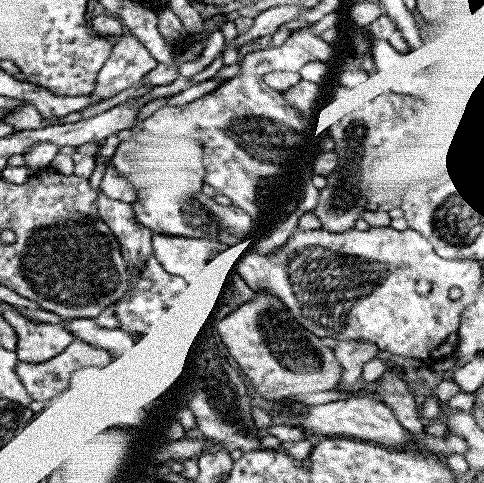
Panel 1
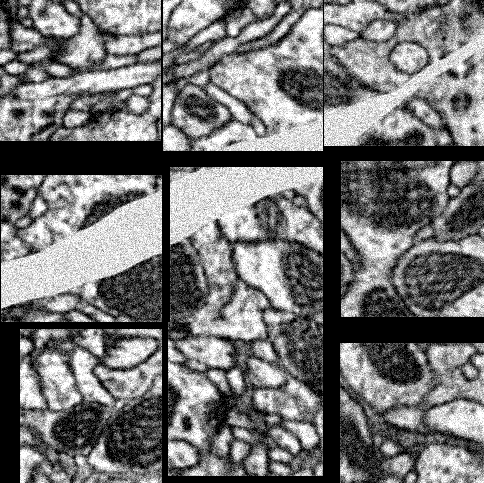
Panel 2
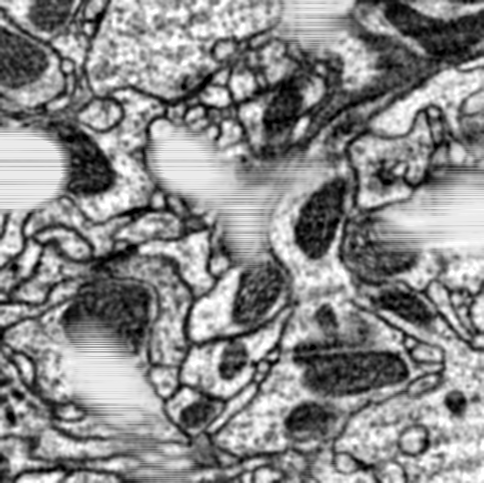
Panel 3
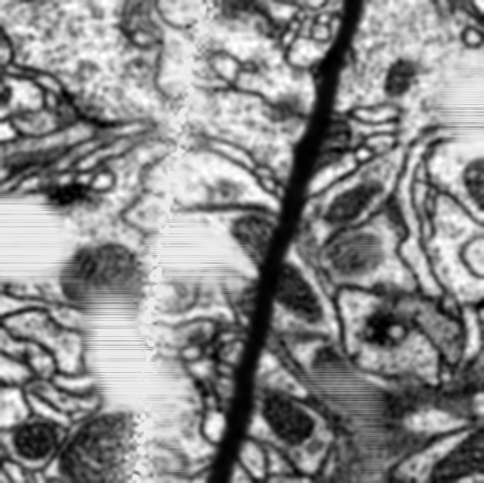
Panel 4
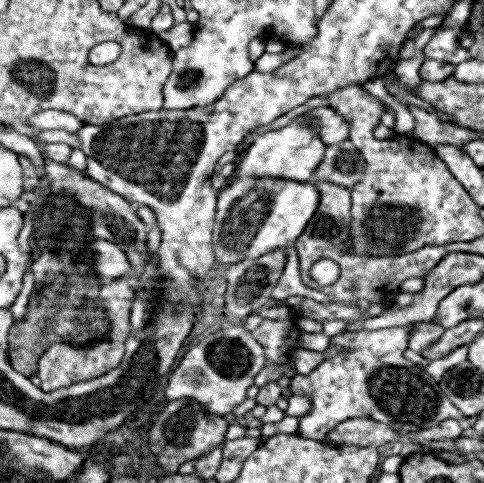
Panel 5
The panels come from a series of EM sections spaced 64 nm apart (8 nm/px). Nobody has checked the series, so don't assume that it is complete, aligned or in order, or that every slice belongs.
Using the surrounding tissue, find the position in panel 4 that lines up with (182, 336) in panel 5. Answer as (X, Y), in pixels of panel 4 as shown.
(278, 336)

